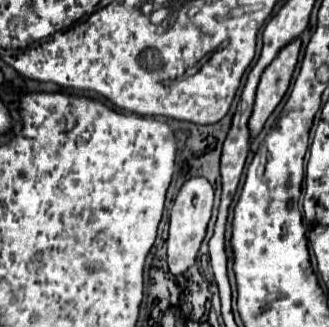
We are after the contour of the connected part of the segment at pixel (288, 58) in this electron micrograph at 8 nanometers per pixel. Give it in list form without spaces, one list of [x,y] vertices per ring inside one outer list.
[[[296,37],[294,41],[290,41],[290,45],[286,45],[278,57],[264,69],[258,91],[256,91],[256,103],[254,103],[254,111],[250,117],[250,135],[256,137],[266,119],[270,117],[270,113],[276,109],[276,105],[280,103],[280,99],[284,97],[292,73],[296,69],[296,61],[298,61],[298,53],[300,53],[300,37]]]

